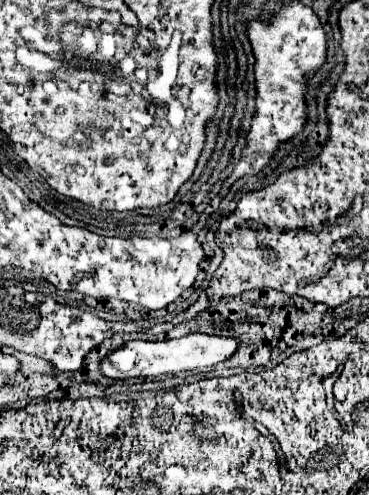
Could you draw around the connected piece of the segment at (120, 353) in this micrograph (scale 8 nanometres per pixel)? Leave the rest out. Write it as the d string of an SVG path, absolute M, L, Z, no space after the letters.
M186 334L178 340L164 340L164 342L130 340L100 360L100 374L114 380L124 380L136 376L156 378L160 374L176 374L180 370L194 370L194 368L212 368L218 362L230 358L238 350L238 346L240 342L234 338L208 336L208 334Z

